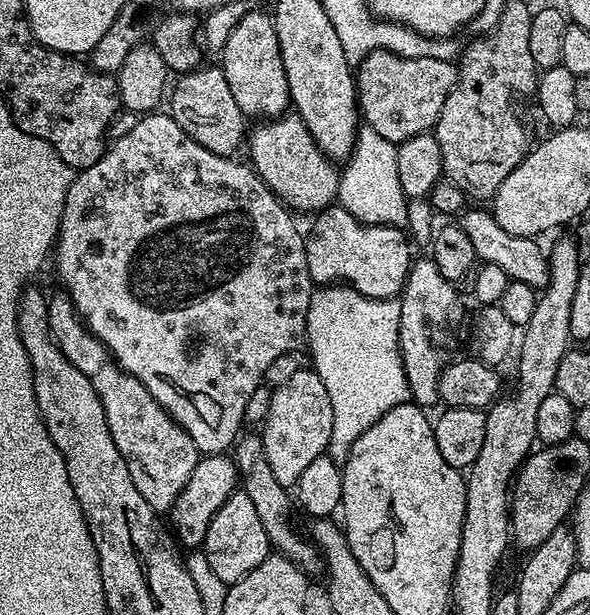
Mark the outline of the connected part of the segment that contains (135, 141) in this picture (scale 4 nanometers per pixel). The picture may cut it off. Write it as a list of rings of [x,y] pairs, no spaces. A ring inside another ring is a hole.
[[[166,112],[143,114],[127,134],[107,145],[106,151],[86,170],[75,173],[74,182],[68,188],[68,196],[62,213],[62,223],[58,226],[56,249],[52,262],[58,265],[58,278],[63,282],[64,293],[70,299],[78,315],[86,324],[86,329],[95,334],[106,346],[106,351],[114,357],[121,370],[127,370],[133,378],[138,378],[144,388],[168,413],[192,436],[199,455],[218,456],[229,451],[245,423],[245,409],[252,392],[263,385],[264,376],[271,363],[285,353],[303,345],[306,336],[306,321],[310,297],[316,284],[308,272],[308,256],[303,231],[298,231],[294,223],[295,215],[266,187],[262,177],[245,161],[234,162],[233,157],[225,158],[216,152],[208,152],[204,144],[196,144],[180,124]],[[166,258],[178,258],[174,266],[175,282],[166,286]]]

